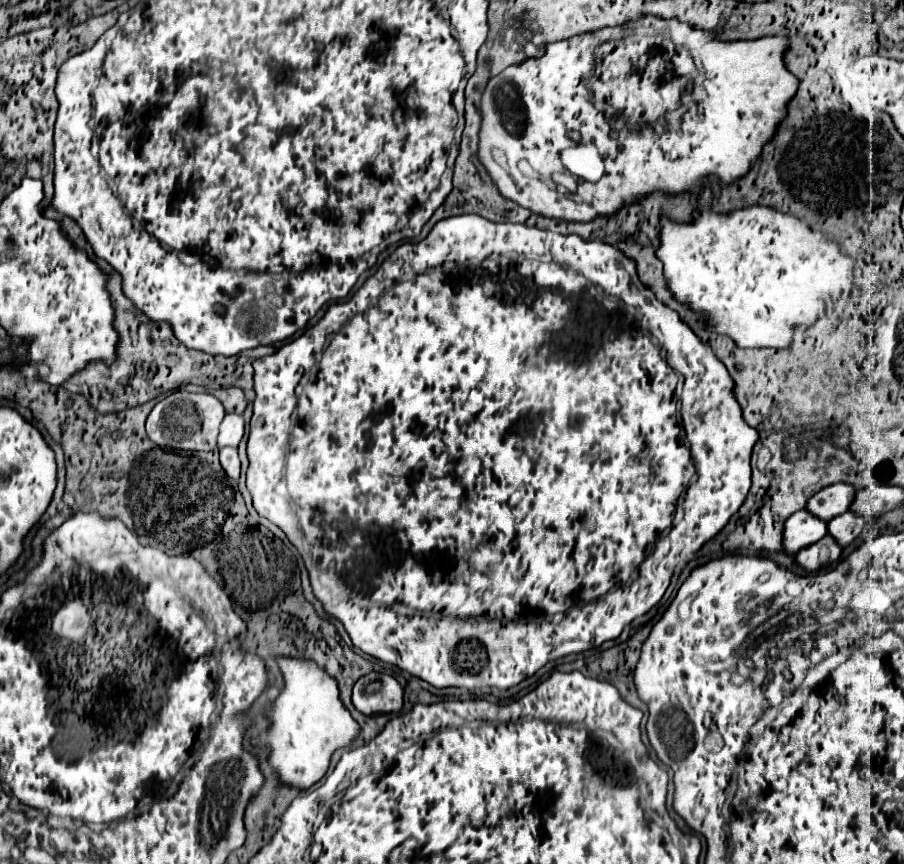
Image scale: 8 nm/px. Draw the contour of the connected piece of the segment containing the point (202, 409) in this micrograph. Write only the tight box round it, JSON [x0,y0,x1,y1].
[146,391,224,451]

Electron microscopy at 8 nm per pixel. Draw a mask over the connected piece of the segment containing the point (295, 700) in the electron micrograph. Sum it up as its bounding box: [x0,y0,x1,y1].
[252,659,360,789]

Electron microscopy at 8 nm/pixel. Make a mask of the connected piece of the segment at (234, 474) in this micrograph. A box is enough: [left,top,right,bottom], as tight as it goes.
[220,447,240,479]

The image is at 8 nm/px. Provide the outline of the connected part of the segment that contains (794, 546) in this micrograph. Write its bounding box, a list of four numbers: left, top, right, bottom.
[784,511,828,553]

